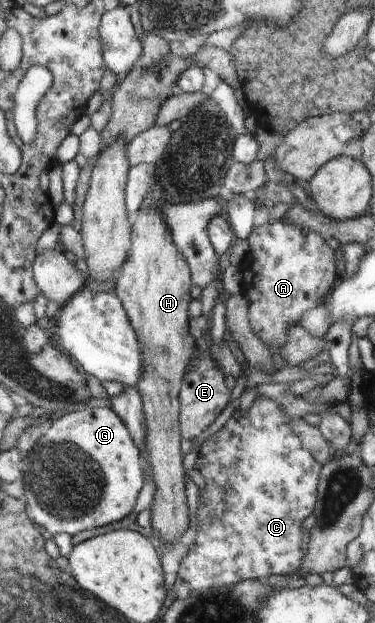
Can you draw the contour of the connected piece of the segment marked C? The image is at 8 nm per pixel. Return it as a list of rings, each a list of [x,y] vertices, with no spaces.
[[[259,394],[246,413],[240,412],[237,408],[225,425],[201,445],[195,468],[199,469],[201,475],[203,475],[205,487],[199,488],[194,499],[199,502],[198,508],[195,510],[195,517],[192,519],[195,522],[195,539],[189,546],[187,553],[183,556],[178,567],[179,579],[187,583],[190,593],[197,592],[198,594],[203,594],[215,588],[233,588],[235,585],[239,585],[238,582],[243,580],[252,579],[259,581],[259,579],[267,579],[270,575],[299,575],[300,571],[298,569],[306,553],[305,549],[307,549],[310,531],[303,529],[303,520],[314,513],[318,479],[322,465],[302,444],[297,434],[292,432],[291,425],[293,420],[293,418],[288,417],[284,412],[281,412],[281,405],[279,403]]]

